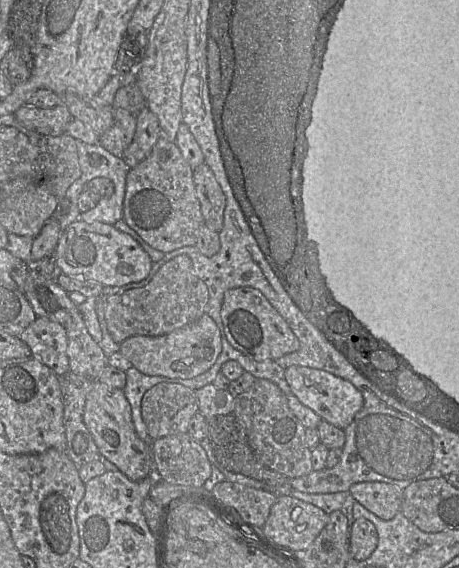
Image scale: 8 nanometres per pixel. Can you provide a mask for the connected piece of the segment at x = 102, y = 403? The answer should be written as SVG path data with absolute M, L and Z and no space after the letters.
M95 380L86 395L83 422L100 454L115 464L130 480L140 481L152 474L150 441L144 441L137 435L132 422L131 406L123 389L112 388Z

